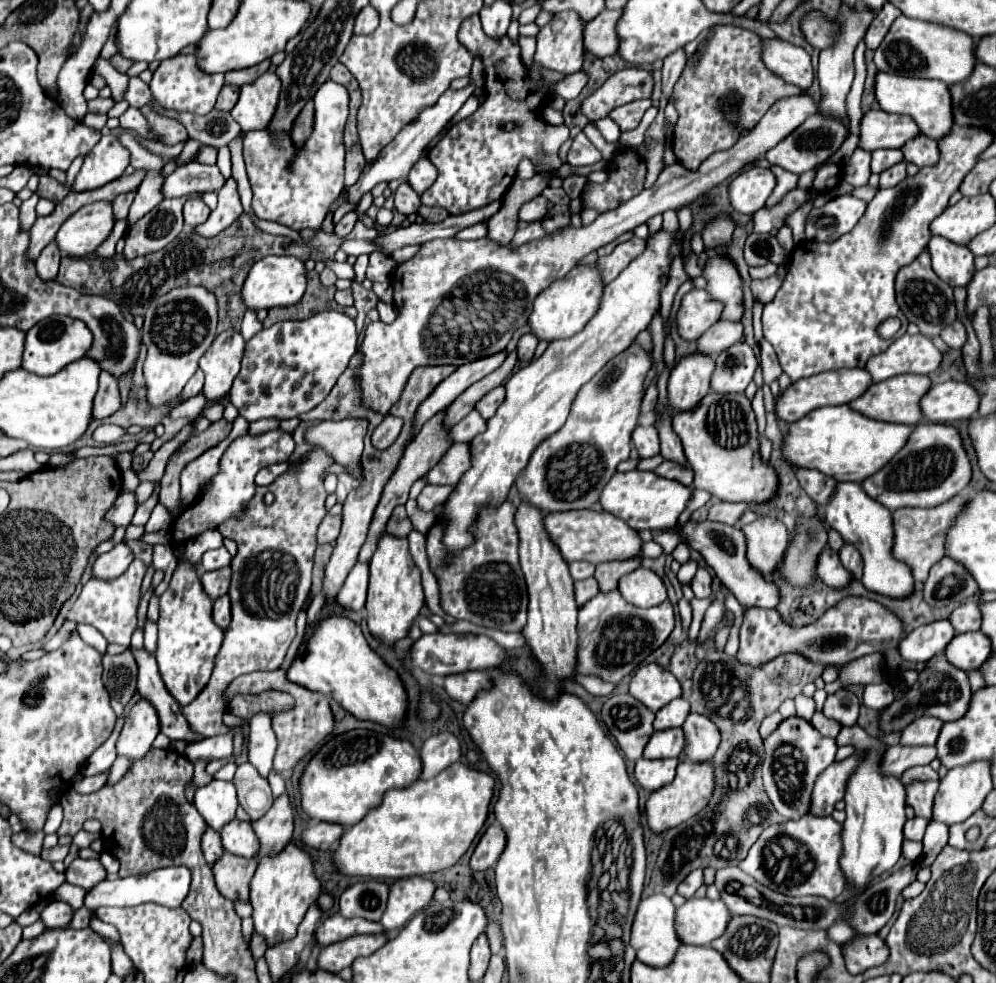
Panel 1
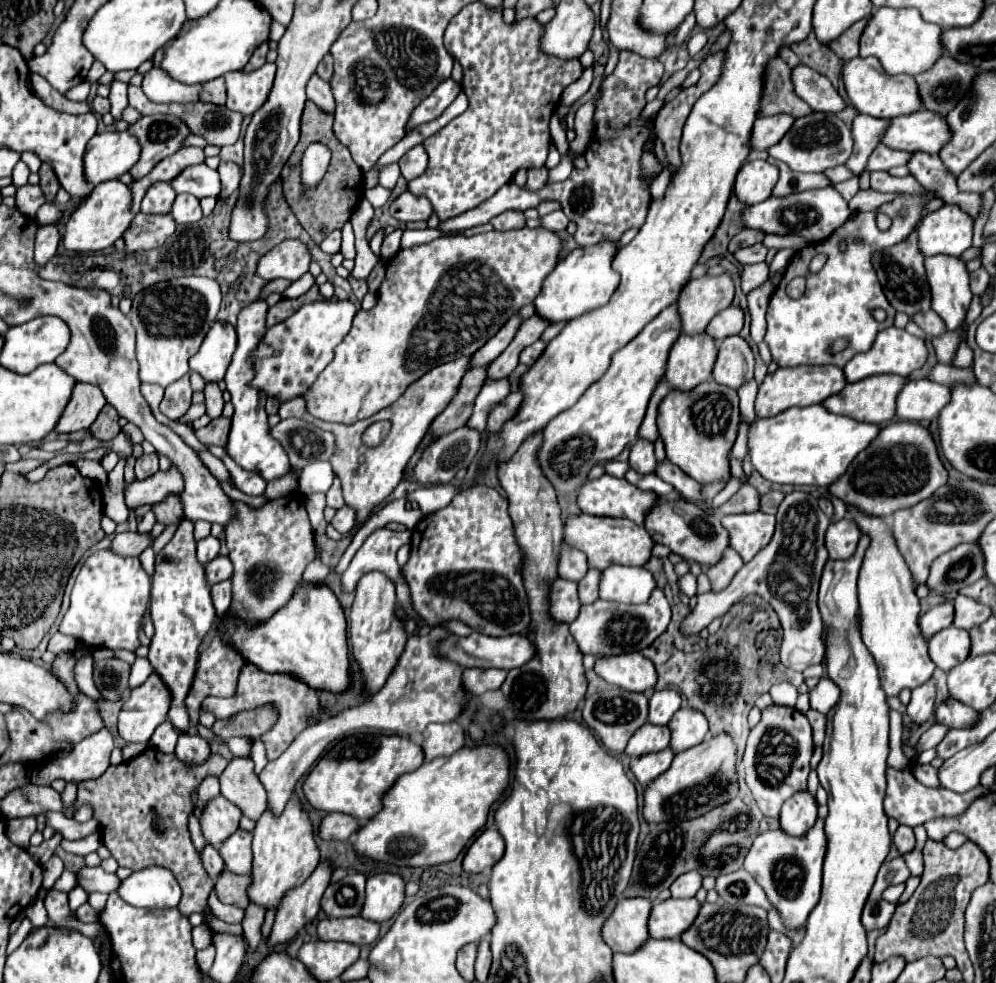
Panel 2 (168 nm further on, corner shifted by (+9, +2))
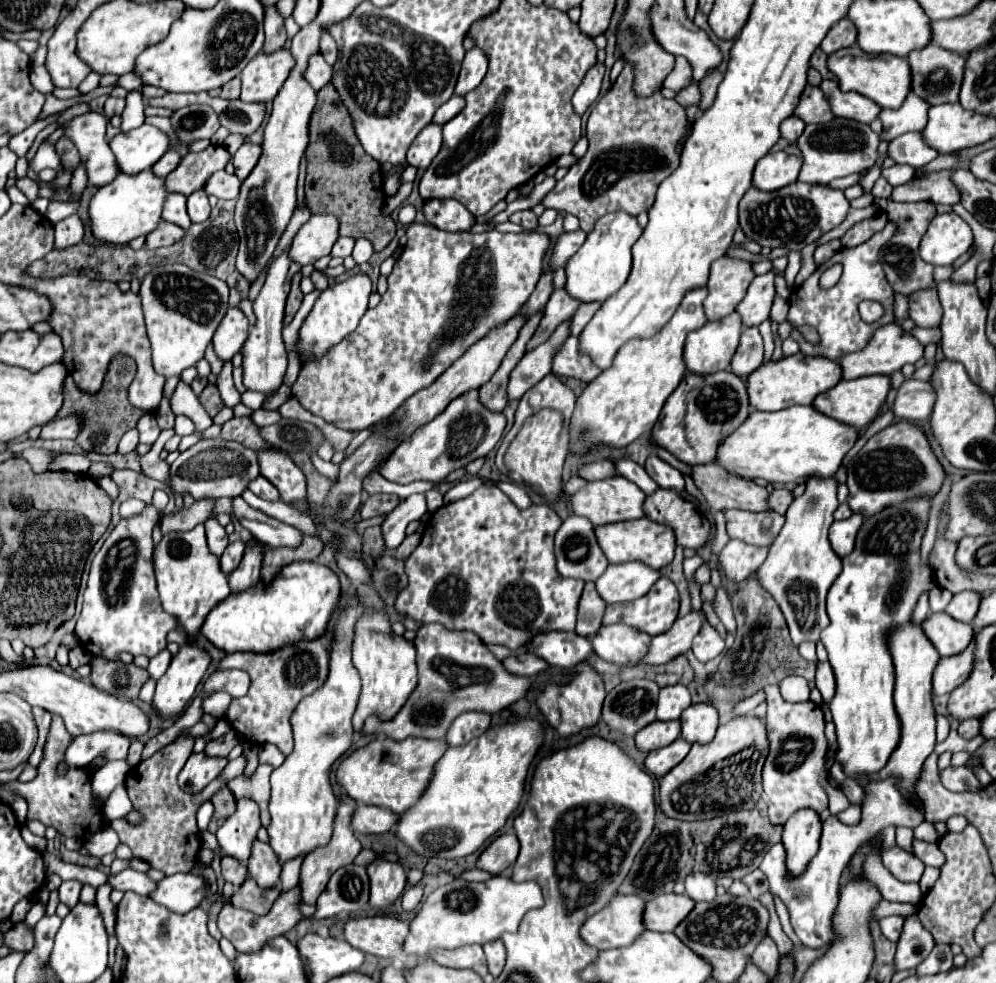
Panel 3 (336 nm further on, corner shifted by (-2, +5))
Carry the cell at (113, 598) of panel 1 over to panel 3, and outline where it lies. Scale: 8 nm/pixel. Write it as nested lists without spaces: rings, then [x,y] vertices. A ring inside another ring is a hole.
[[[149,504],[143,512],[119,520],[119,524],[111,530],[105,544],[97,552],[89,572],[83,610],[75,626],[75,634],[87,654],[103,656],[109,660],[117,660],[121,652],[131,656],[145,654],[147,658],[153,658],[167,648],[167,634],[179,628],[177,618],[163,610],[157,596],[155,572],[151,564],[151,532],[155,524],[157,510]]]

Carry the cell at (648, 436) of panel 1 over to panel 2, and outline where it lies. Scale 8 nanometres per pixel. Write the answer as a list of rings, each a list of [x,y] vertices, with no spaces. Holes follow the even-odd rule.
[[[638,437],[636,443],[630,449],[630,467],[640,473],[652,473],[656,467],[656,457],[654,457],[654,443],[648,439]]]

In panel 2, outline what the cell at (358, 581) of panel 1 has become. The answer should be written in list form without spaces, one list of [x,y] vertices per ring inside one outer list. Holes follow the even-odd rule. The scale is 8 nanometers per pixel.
[[[376,529],[366,541],[364,541],[364,545],[358,549],[358,553],[354,555],[354,559],[352,559],[352,563],[350,563],[350,567],[342,573],[342,579],[340,579],[340,583],[342,583],[342,591],[346,591],[346,593],[352,593],[354,589],[356,589],[356,583],[358,583],[358,579],[362,577],[362,575],[366,575],[368,571],[384,571],[394,583],[396,583],[396,595],[398,595],[398,601],[400,601],[400,607],[412,617],[412,619],[416,619],[416,623],[418,623],[418,627],[424,627],[424,623],[420,621],[420,617],[414,613],[414,607],[412,607],[412,599],[410,599],[410,589],[408,589],[408,583],[406,583],[406,579],[404,579],[404,575],[402,575],[402,571],[400,571],[400,565],[396,563],[396,551],[402,547],[402,545],[406,545],[406,543],[410,543],[410,535],[412,535],[412,531],[390,531],[390,529]]]

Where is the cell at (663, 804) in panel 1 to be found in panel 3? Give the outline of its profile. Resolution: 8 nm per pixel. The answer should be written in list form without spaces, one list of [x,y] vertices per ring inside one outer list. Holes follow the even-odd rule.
[[[735,716],[717,728],[709,744],[693,744],[685,760],[661,778],[661,810],[677,820],[709,820],[751,810],[761,798],[761,768],[767,760],[767,726],[757,716]]]

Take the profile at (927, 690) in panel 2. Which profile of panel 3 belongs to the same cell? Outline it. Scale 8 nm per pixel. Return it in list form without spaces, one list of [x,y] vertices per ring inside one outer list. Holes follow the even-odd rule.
[[[979,628],[973,630],[973,640],[971,644],[955,654],[955,656],[943,656],[939,658],[939,664],[933,672],[933,694],[941,696],[945,692],[955,690],[959,684],[963,684],[973,670],[973,660],[975,660],[975,638],[977,638]]]

